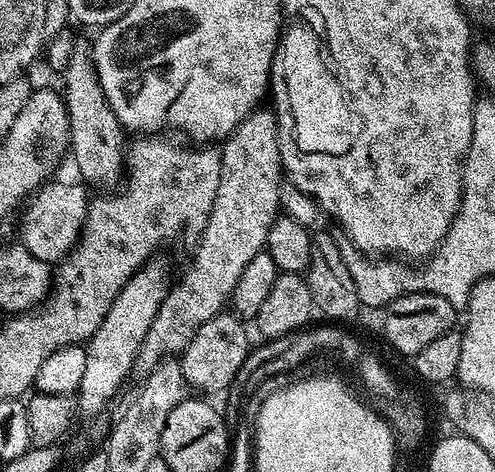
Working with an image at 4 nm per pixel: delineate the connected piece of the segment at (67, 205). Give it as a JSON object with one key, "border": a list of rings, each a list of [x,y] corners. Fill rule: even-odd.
{"border":[[[48,180],[39,186],[30,198],[27,222],[23,225],[21,244],[37,259],[59,263],[75,248],[79,234],[87,222],[89,206],[88,190],[82,184],[66,185],[63,181]]]}

